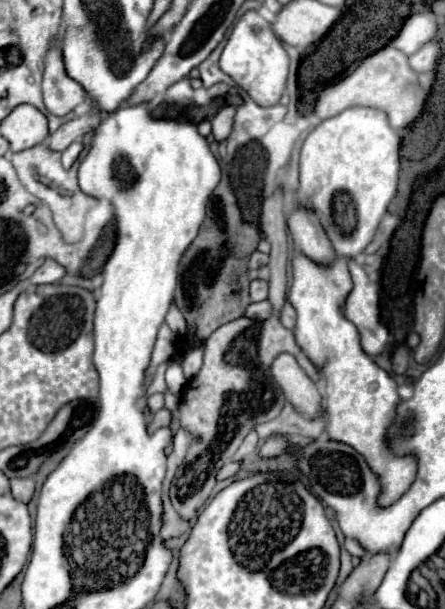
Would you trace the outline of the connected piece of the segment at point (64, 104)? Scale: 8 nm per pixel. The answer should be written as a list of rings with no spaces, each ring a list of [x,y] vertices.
[[[54,45],[46,55],[42,91],[46,109],[56,117],[68,115],[78,103],[86,101],[86,91],[82,91],[82,85],[74,83],[74,79],[66,75],[62,67],[62,57],[58,55],[58,45]]]

